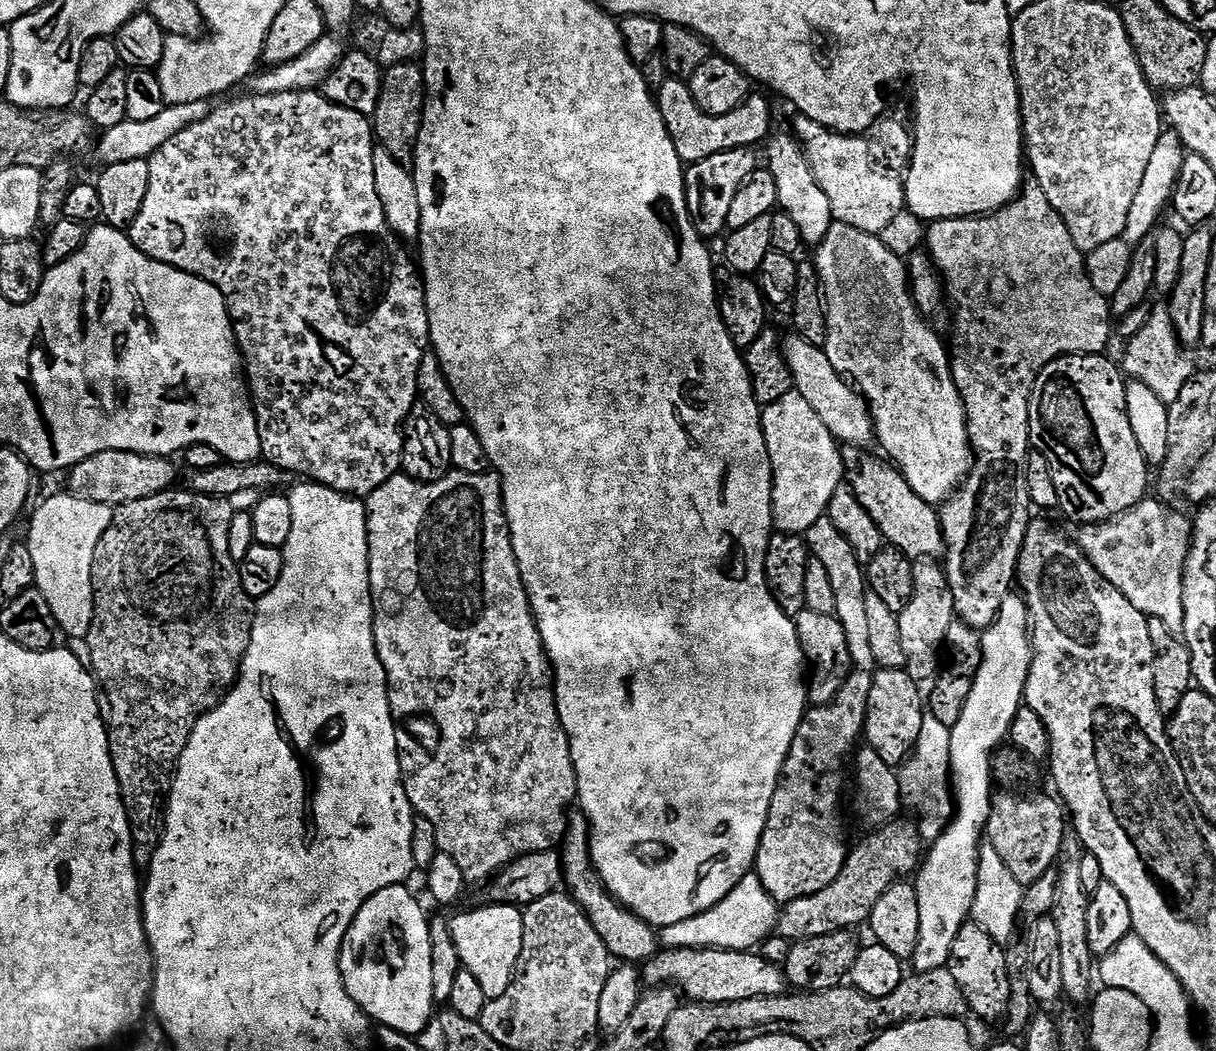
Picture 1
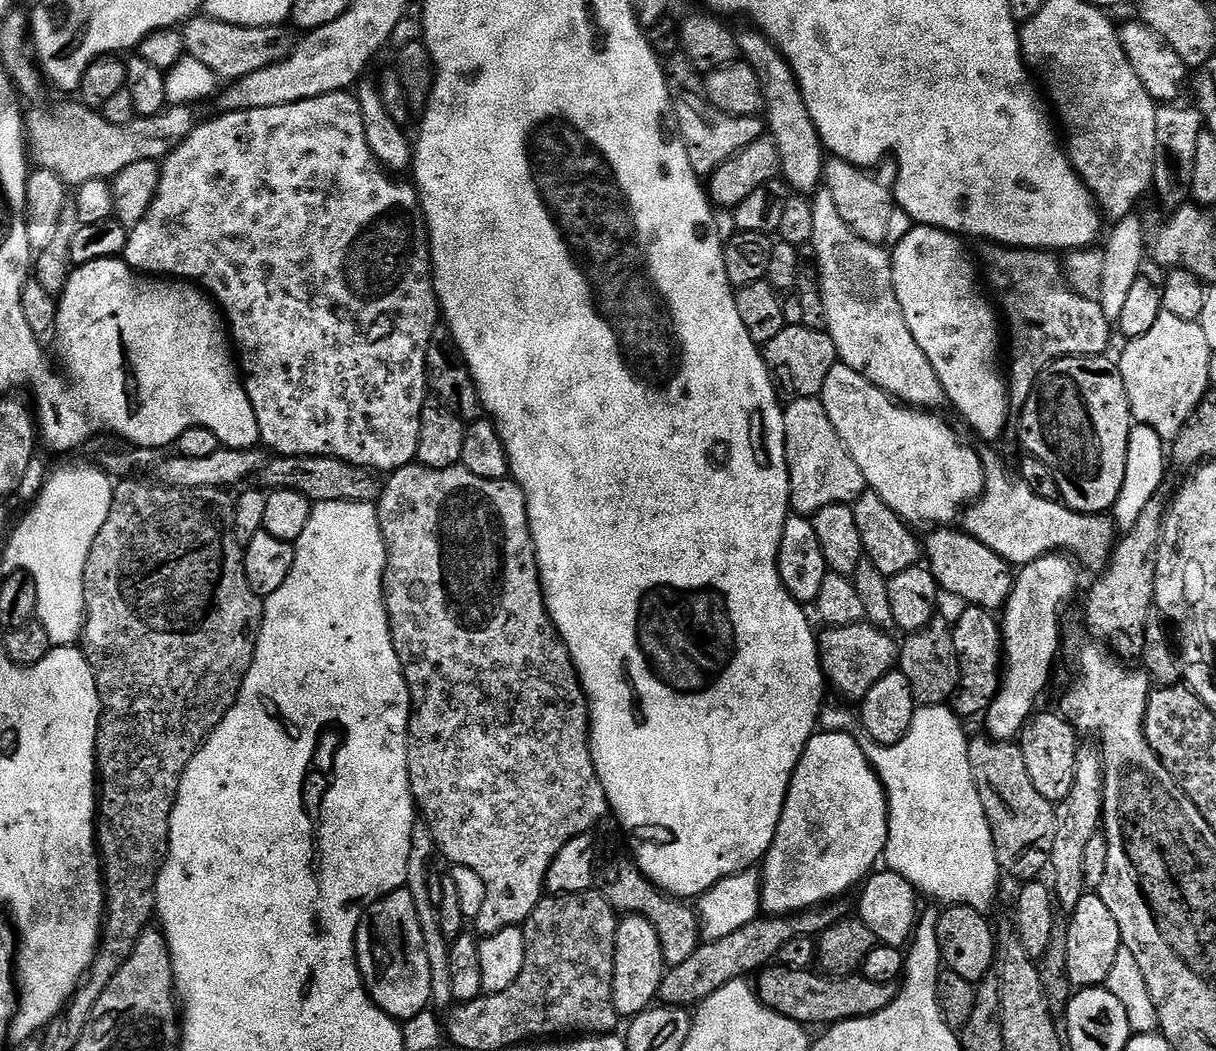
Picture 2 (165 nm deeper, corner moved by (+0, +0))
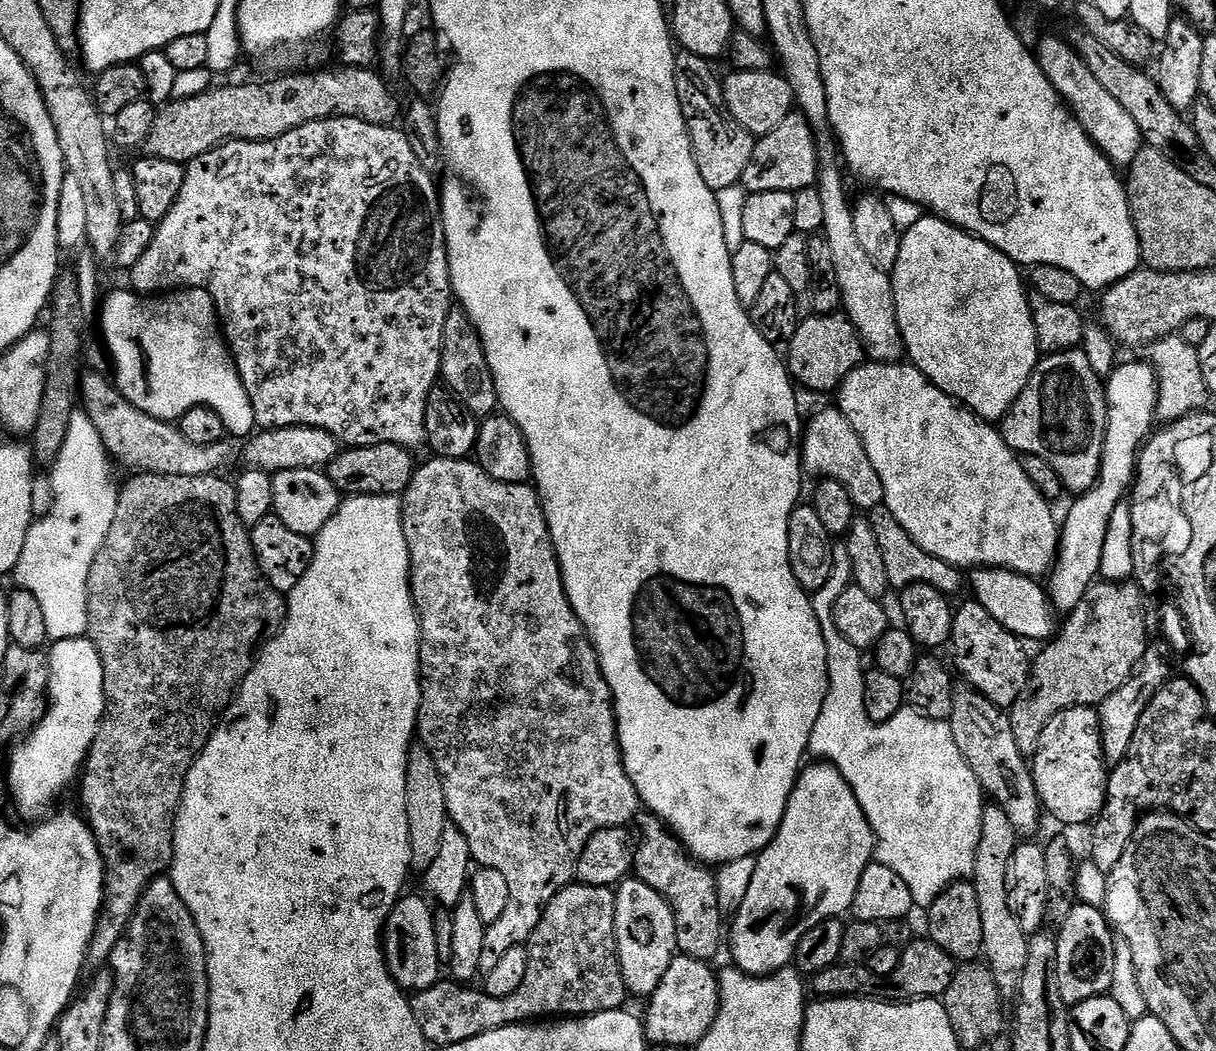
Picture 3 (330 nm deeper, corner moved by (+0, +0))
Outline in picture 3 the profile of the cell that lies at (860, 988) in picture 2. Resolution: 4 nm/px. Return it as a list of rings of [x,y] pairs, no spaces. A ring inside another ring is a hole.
[[[927,938],[913,939],[901,951],[900,961],[894,974],[879,976],[864,964],[839,963],[821,972],[815,972],[810,978],[810,988],[820,998],[871,998],[885,1002],[907,1002],[909,1000],[935,1000],[943,997],[944,991],[954,978],[957,961],[946,954],[932,940]]]

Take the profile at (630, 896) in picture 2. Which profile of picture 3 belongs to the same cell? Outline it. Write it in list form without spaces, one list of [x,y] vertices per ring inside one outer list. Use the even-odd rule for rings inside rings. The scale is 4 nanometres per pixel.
[[[647,810],[637,812],[634,821],[634,843],[632,845],[631,875],[646,882],[671,906],[676,919],[676,946],[683,955],[709,962],[722,952],[722,932],[720,936],[719,908],[716,893],[716,877],[711,867],[699,860],[693,860],[688,849],[672,833],[664,821]]]

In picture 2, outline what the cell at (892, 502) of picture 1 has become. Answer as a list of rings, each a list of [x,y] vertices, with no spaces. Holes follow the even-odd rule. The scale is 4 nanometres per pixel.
[[[940,526],[925,539],[922,552],[926,557],[927,567],[932,569],[936,583],[940,586],[941,593],[957,596],[968,606],[987,608],[989,610],[1003,609],[1007,604],[1012,585],[1014,572],[1008,561],[1003,560],[994,550],[990,550],[980,540],[963,531],[951,532],[948,526]]]

